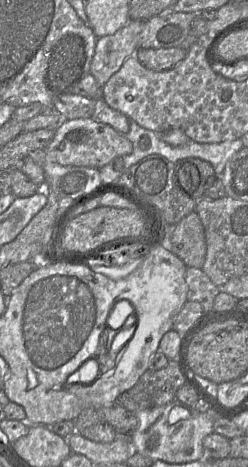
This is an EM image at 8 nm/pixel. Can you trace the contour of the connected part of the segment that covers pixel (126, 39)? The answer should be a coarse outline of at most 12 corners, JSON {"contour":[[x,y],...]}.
{"contour":[[145,20],[98,37],[90,71],[104,86],[135,54]]}

